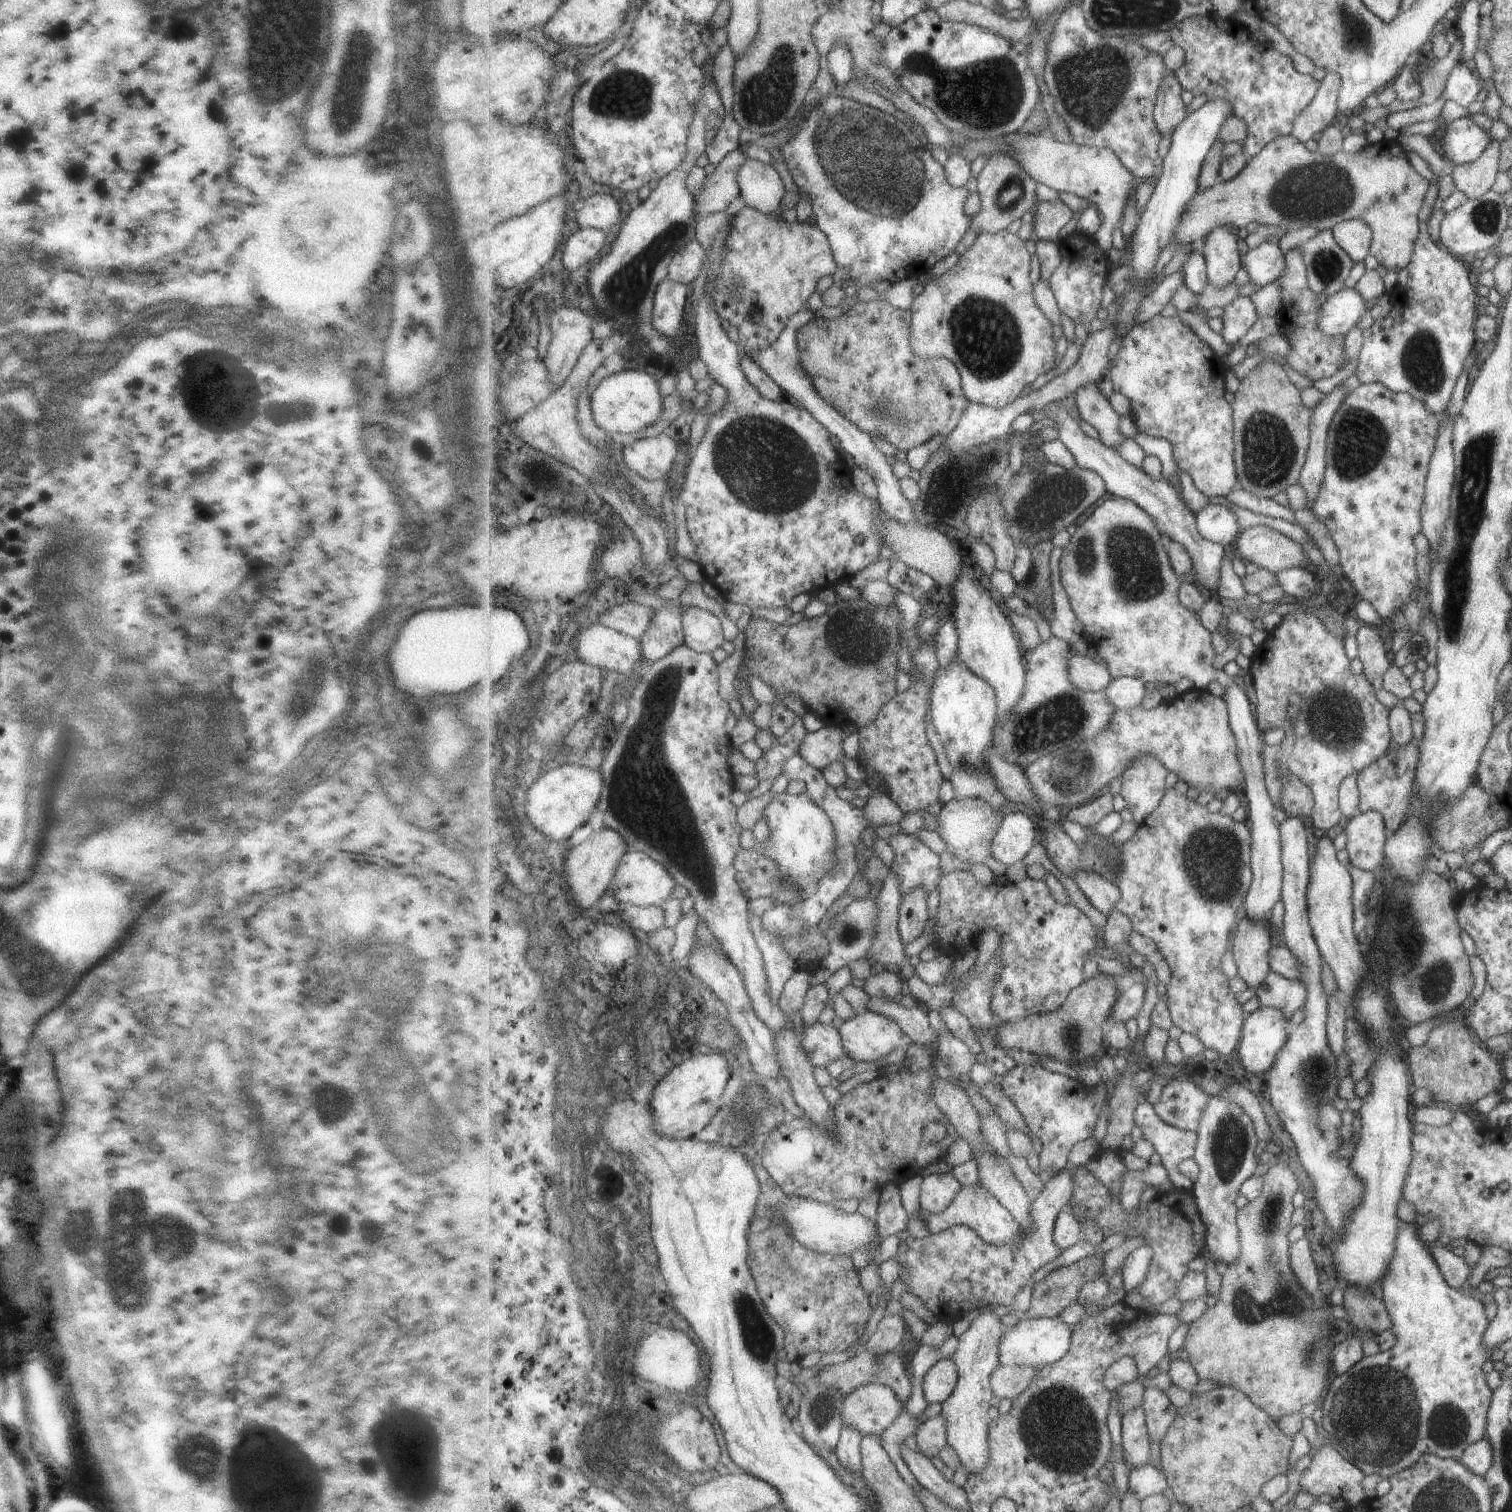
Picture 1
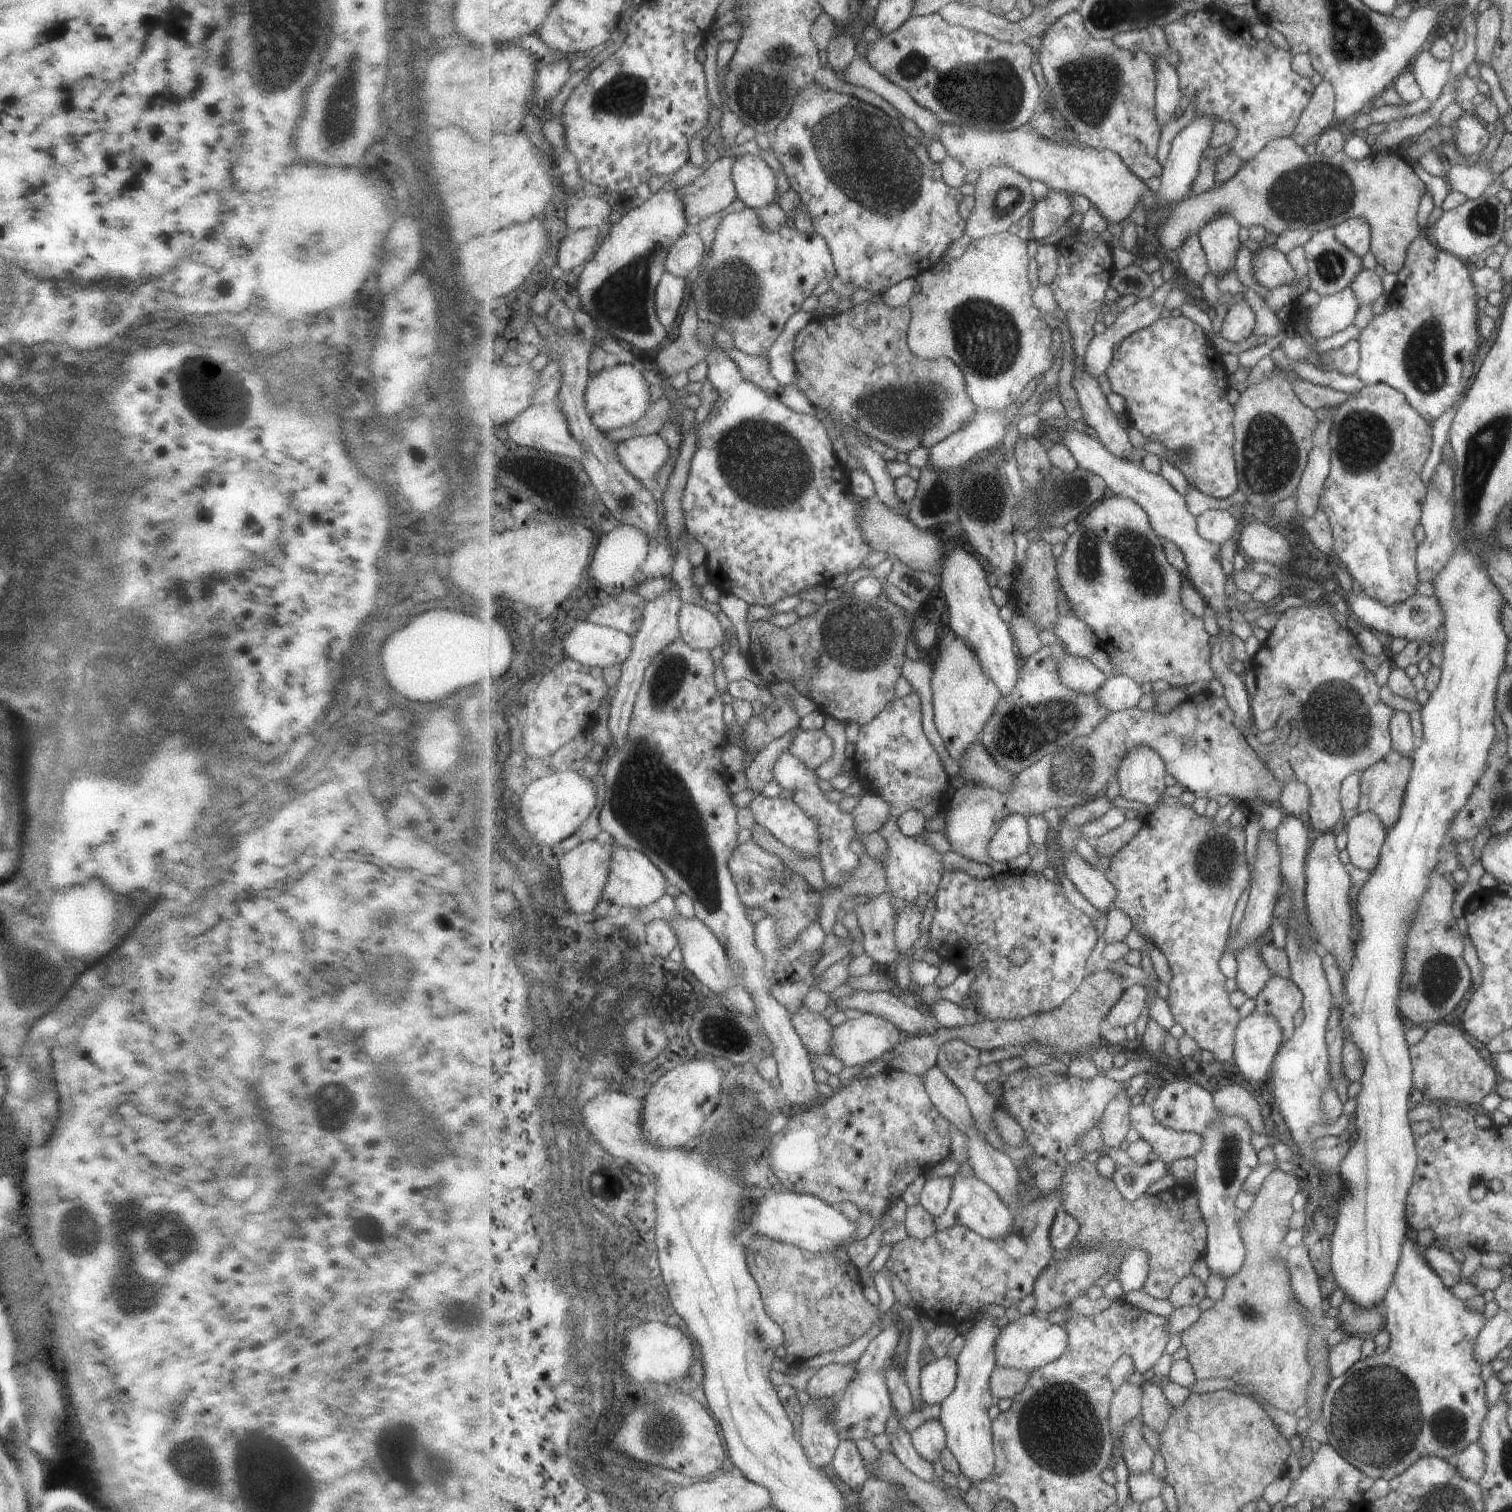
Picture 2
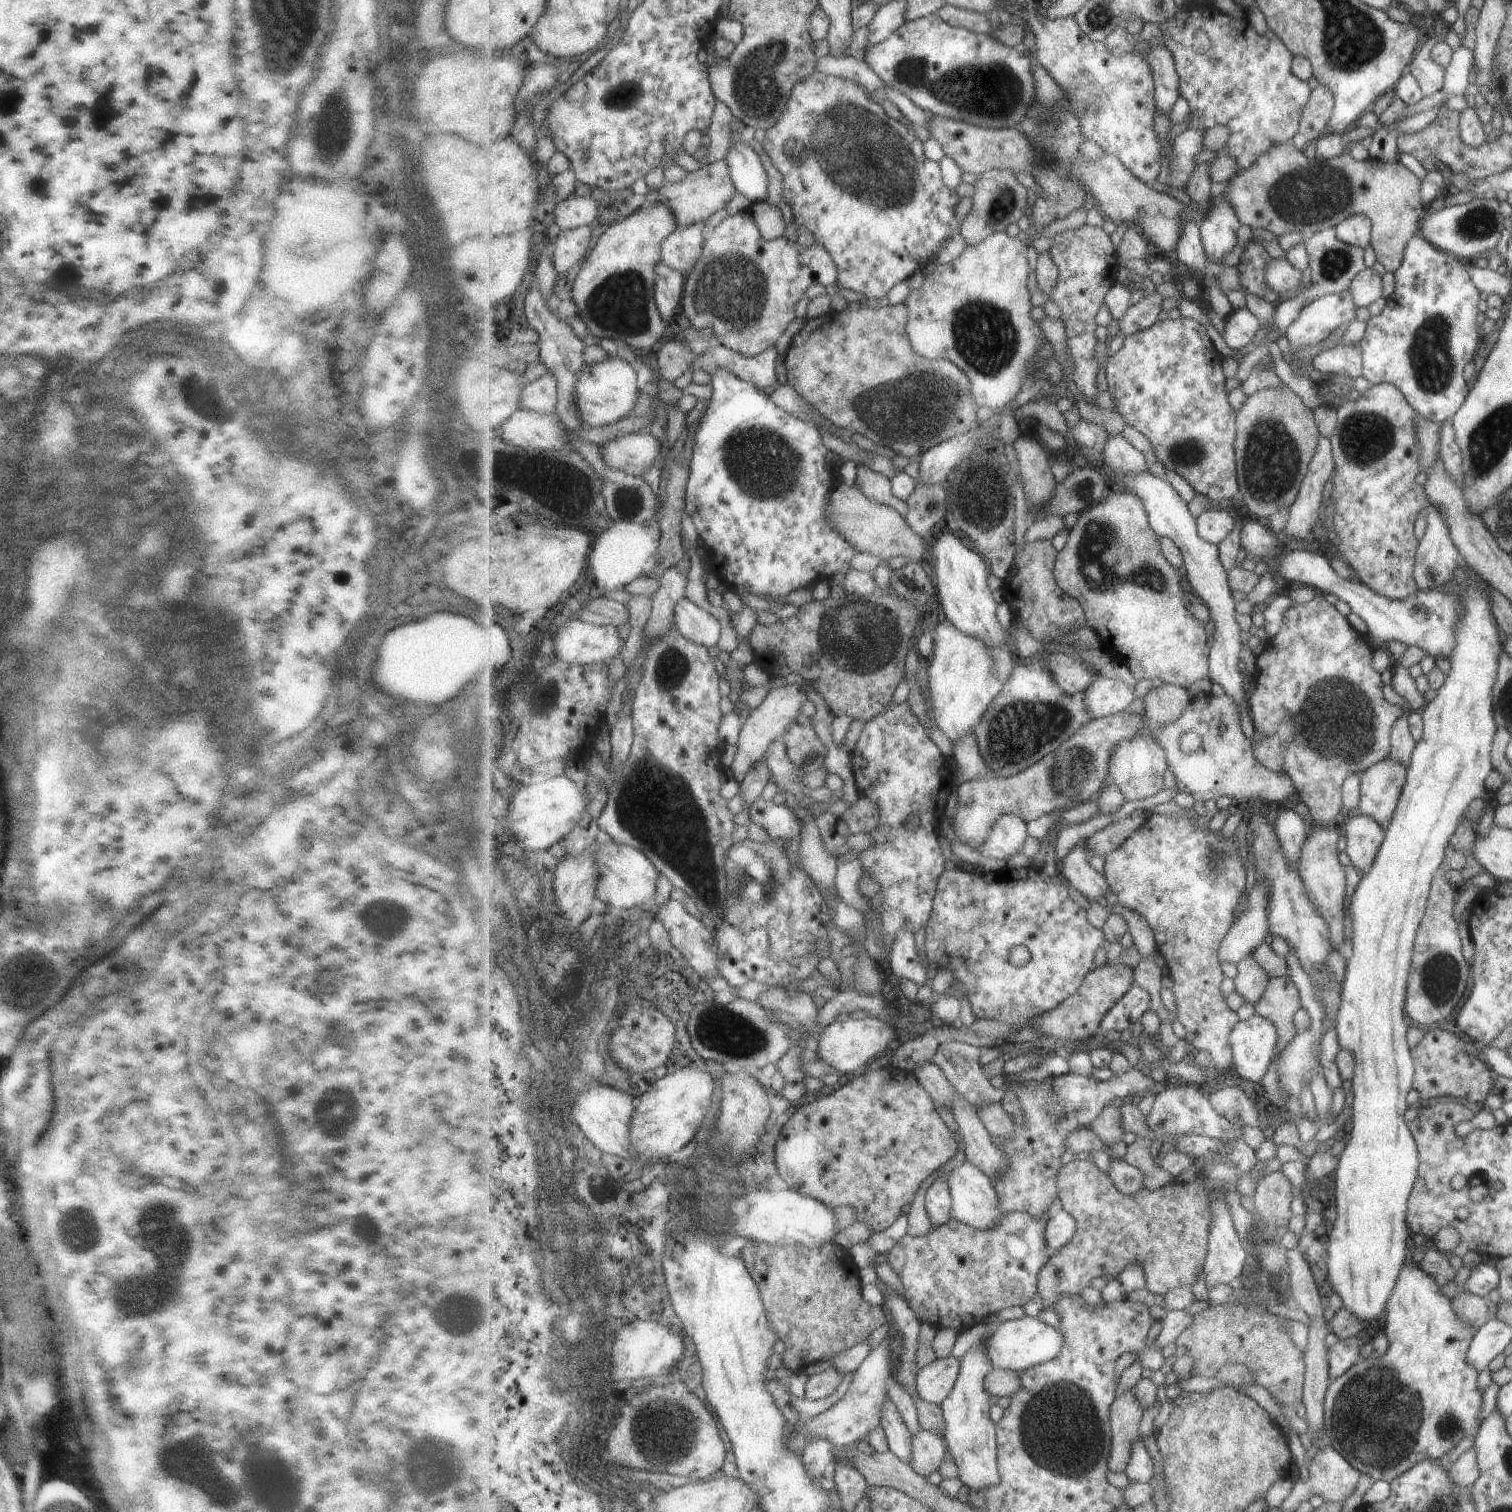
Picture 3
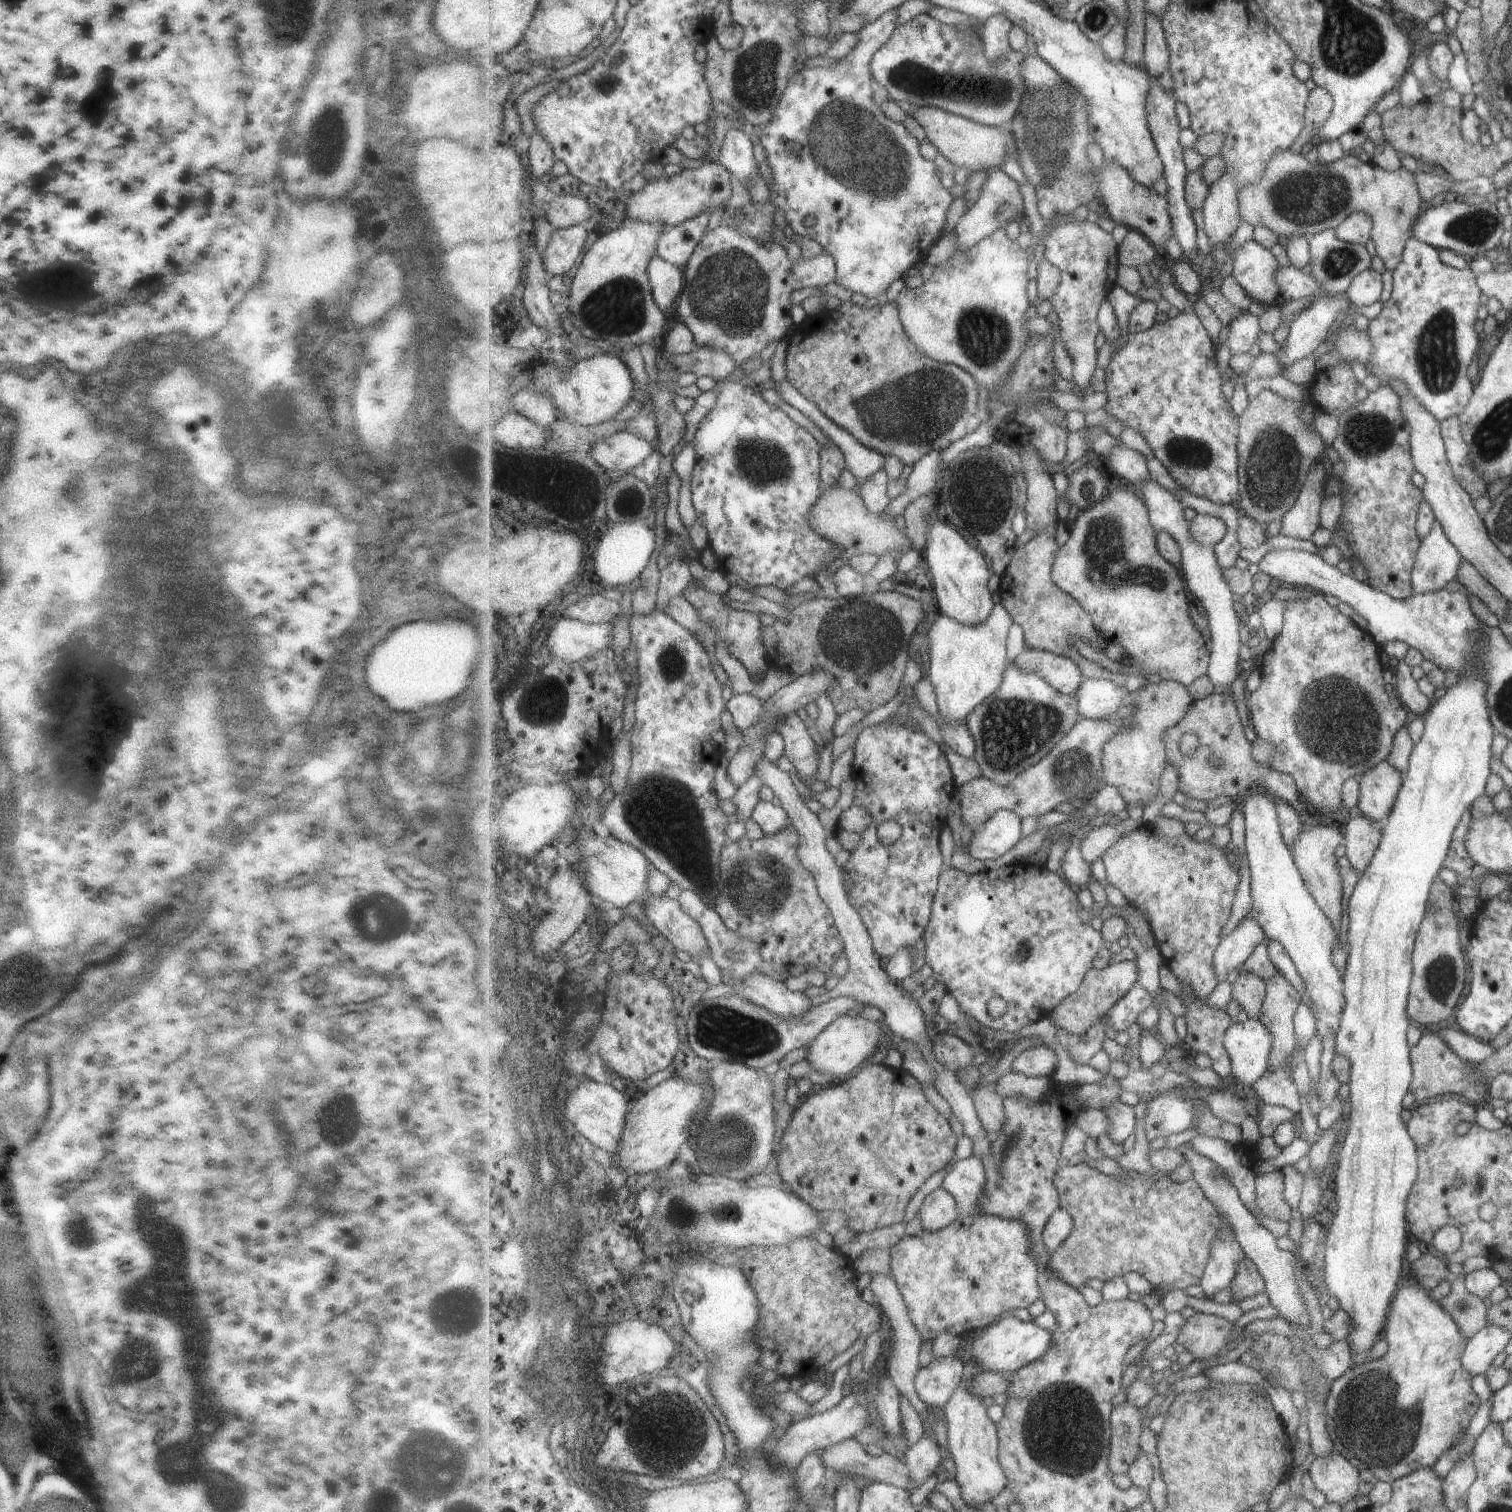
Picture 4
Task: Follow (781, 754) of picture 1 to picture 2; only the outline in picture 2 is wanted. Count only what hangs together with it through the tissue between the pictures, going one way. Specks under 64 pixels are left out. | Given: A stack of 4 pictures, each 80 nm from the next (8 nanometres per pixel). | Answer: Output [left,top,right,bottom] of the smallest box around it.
[745,728,799,795]

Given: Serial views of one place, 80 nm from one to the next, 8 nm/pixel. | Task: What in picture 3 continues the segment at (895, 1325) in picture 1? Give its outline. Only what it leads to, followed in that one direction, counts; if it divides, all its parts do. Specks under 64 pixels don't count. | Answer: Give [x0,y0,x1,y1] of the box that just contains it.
[788,1338,893,1454]

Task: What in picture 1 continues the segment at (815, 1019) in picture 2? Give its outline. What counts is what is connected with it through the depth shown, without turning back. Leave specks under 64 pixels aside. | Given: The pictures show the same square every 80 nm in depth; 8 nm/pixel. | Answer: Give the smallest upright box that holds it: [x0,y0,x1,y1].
[802,1021,847,1067]

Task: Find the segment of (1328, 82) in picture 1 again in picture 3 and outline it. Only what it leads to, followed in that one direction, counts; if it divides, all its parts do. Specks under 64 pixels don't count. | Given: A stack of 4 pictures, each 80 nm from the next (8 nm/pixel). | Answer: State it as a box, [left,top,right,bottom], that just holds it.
[1292,84,1336,151]

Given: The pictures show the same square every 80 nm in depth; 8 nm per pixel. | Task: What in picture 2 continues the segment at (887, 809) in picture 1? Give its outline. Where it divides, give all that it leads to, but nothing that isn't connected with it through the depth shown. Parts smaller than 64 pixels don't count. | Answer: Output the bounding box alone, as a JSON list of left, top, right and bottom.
[851,793,890,835]

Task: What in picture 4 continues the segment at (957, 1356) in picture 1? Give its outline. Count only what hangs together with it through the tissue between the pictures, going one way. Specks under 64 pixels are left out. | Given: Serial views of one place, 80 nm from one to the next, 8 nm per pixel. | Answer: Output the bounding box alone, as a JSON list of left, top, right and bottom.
[943,1361,1010,1505]

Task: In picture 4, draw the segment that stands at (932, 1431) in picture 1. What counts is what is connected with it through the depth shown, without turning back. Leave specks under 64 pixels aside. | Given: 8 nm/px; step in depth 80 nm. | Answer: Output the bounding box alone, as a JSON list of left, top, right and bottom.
[904,1434,941,1488]

